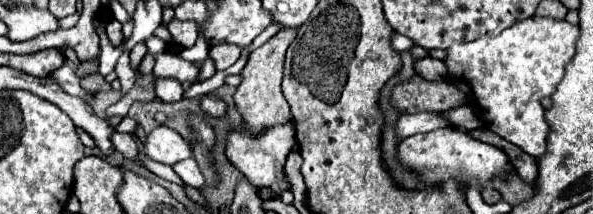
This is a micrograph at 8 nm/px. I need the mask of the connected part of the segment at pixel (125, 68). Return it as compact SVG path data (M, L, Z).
M125 51L115 66L117 78L121 83L120 91L124 94L133 87L136 80L136 76L131 68L129 53L130 51Z

